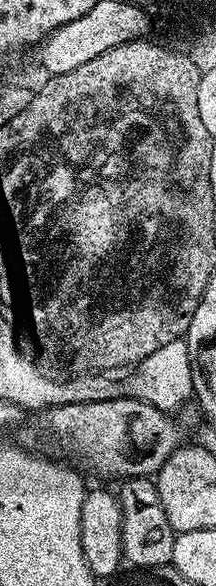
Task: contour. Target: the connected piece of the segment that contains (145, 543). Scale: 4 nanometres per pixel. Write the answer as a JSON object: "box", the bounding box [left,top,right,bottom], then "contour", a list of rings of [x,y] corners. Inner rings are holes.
{"box":[117,478,176,569],"contour":[[[124,478],[118,485],[117,498],[123,510],[123,528],[121,529],[121,549],[123,558],[135,567],[156,569],[170,564],[173,557],[173,545],[176,532],[165,517],[165,507],[161,505],[159,490],[155,488],[155,479]]]}

